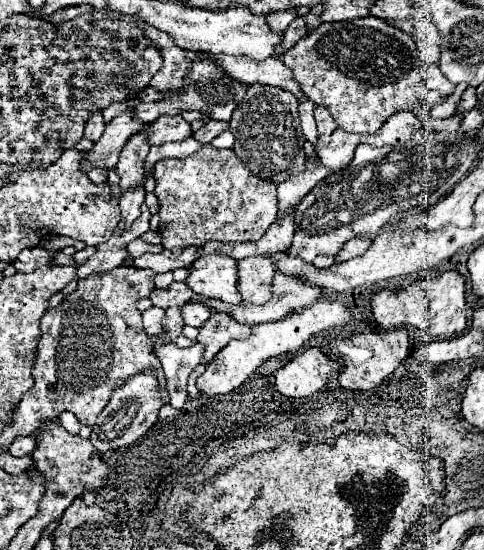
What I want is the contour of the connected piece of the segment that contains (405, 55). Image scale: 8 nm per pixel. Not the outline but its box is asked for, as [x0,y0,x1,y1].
[282,16,428,134]

